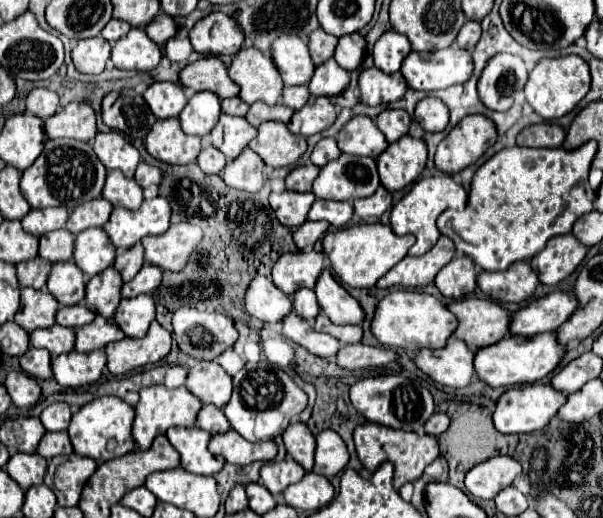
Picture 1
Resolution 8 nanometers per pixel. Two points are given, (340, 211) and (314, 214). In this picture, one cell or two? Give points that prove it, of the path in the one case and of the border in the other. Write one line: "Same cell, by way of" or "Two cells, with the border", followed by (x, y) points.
Same cell, by way of (327, 213)

